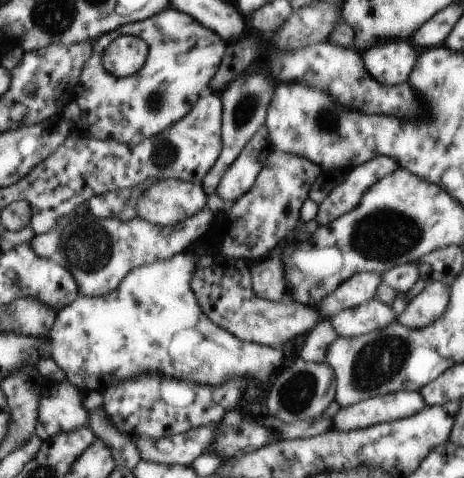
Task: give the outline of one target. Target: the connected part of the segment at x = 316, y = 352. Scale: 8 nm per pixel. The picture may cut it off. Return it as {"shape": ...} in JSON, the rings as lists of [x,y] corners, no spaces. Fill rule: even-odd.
{"shape":[[[323,319],[311,332],[307,333],[300,353],[306,362],[321,363],[324,361],[327,347],[337,339],[338,333],[329,319]]]}

